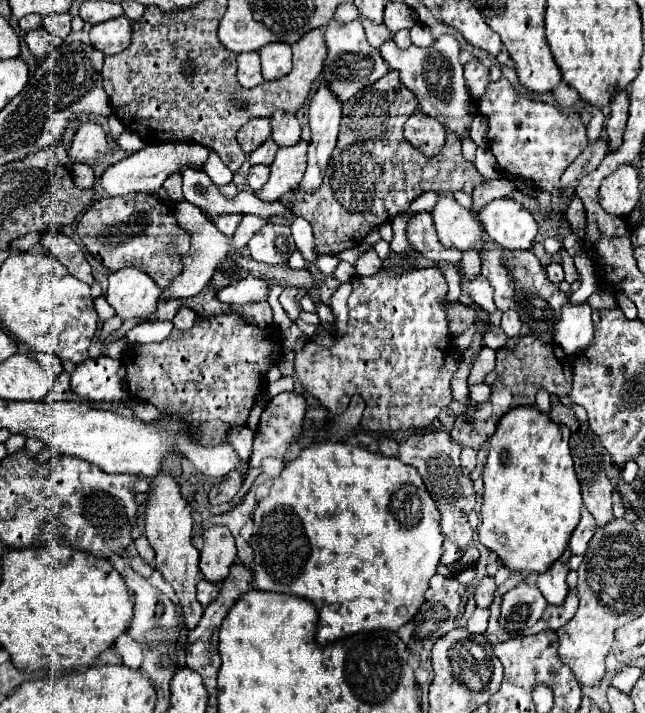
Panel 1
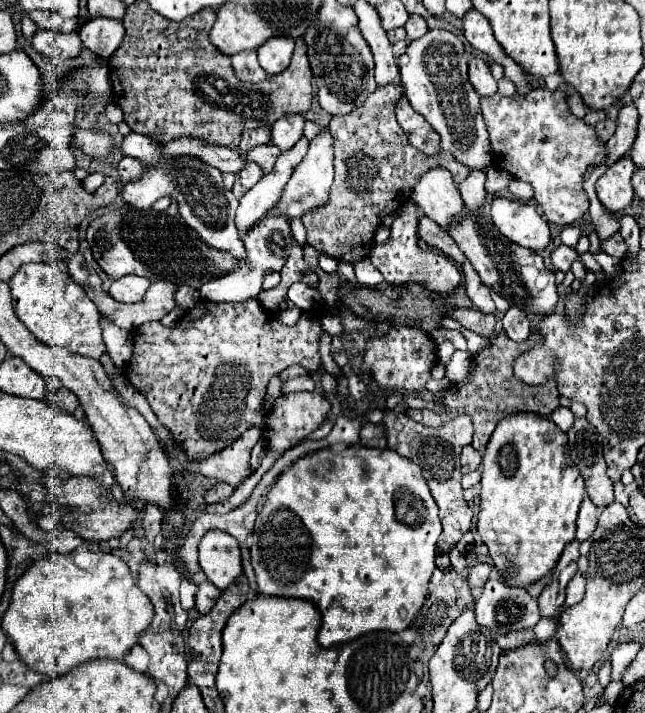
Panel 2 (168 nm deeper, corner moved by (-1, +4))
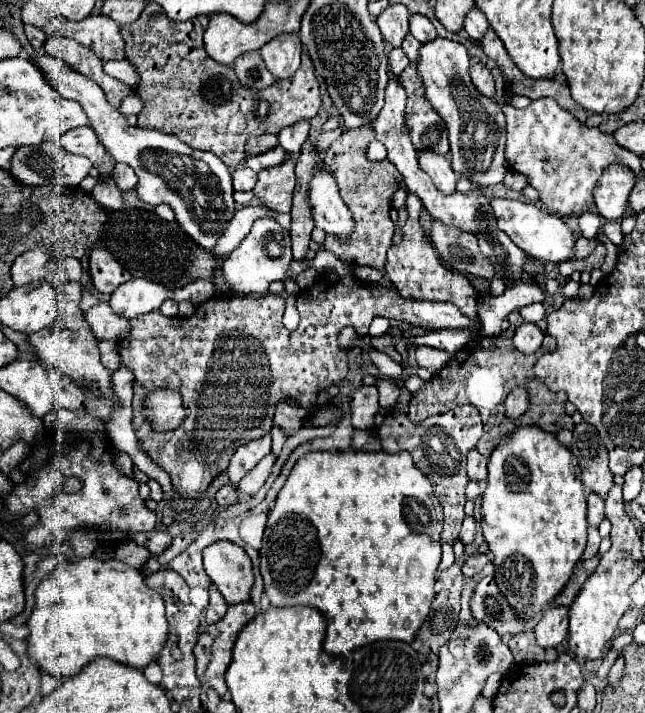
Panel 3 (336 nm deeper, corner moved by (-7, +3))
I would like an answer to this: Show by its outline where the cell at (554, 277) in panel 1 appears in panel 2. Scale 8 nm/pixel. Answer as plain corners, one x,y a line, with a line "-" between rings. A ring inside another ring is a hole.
559,246
559,248
555,248
553,254
551,254
553,266
555,266
557,270
561,270
561,272
567,272
567,270
571,268
571,264
573,264
575,258
577,258
577,252
575,252
575,248
571,248
571,246

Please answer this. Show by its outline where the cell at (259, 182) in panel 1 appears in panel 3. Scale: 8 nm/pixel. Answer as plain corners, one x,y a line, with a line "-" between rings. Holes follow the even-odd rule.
235,169
233,173
233,189
235,191
251,191
257,183
257,173
253,169

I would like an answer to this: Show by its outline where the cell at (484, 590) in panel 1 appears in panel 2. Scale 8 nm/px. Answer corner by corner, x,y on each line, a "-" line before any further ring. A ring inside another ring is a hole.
475,564
469,574
467,574
467,582
471,588
481,588
481,584
485,584
485,580
489,578
489,572
491,572
491,566
489,564

